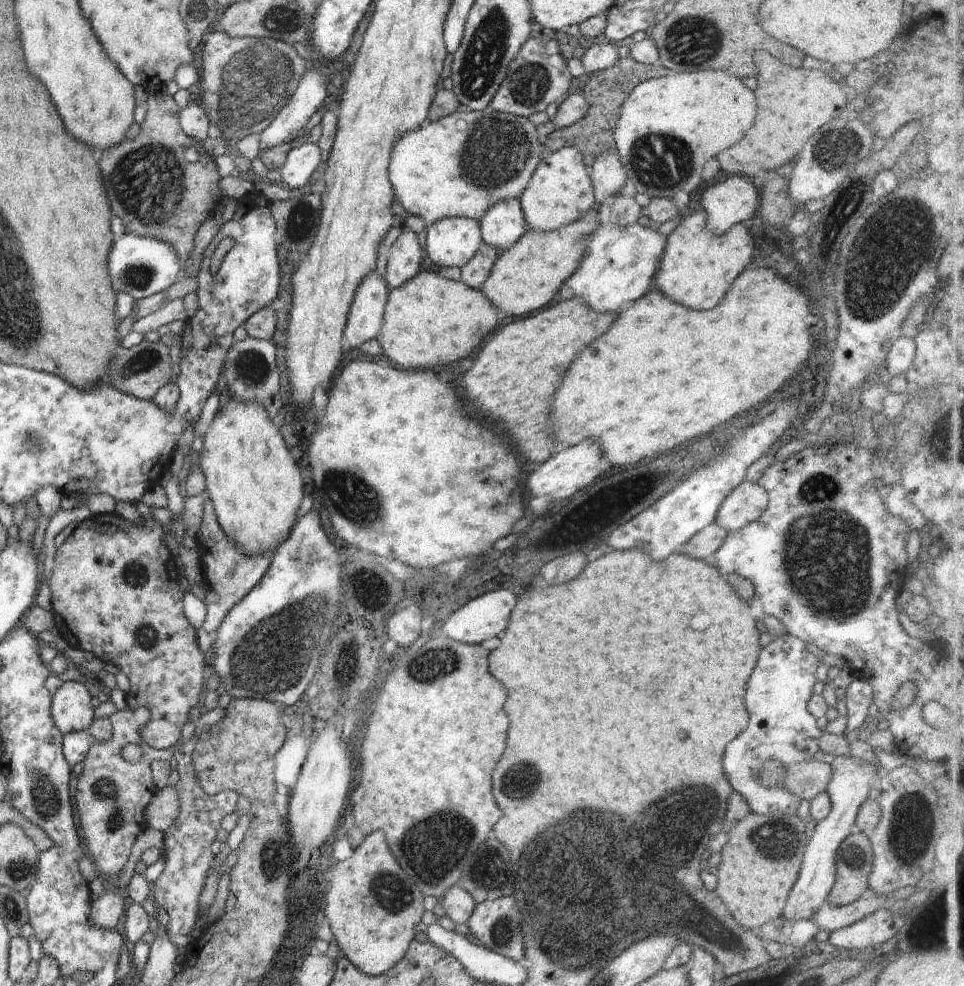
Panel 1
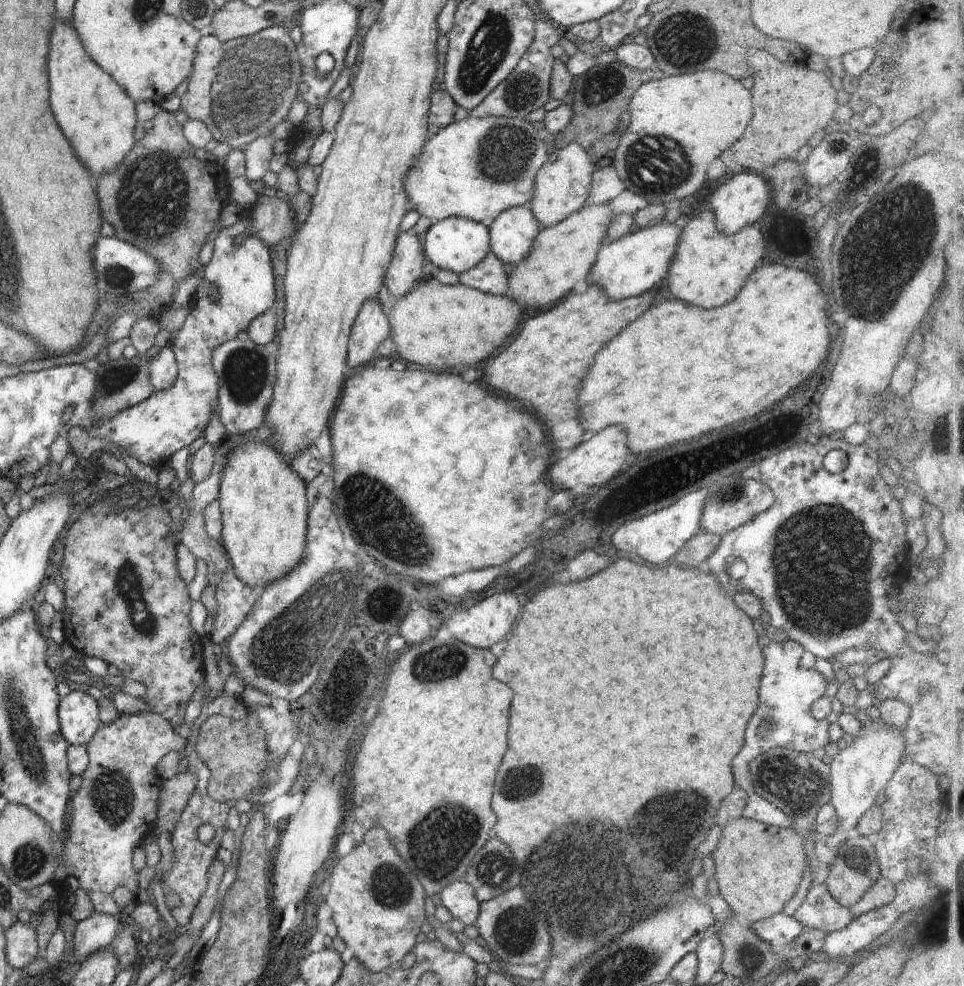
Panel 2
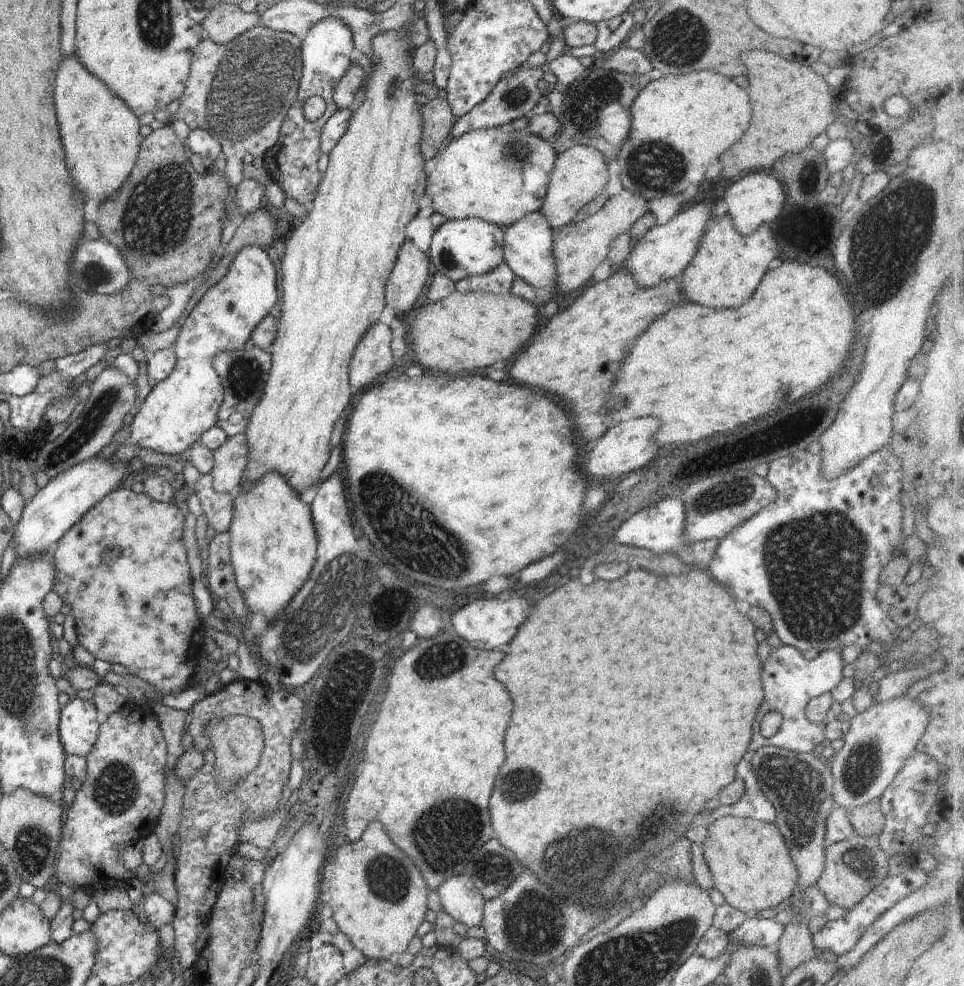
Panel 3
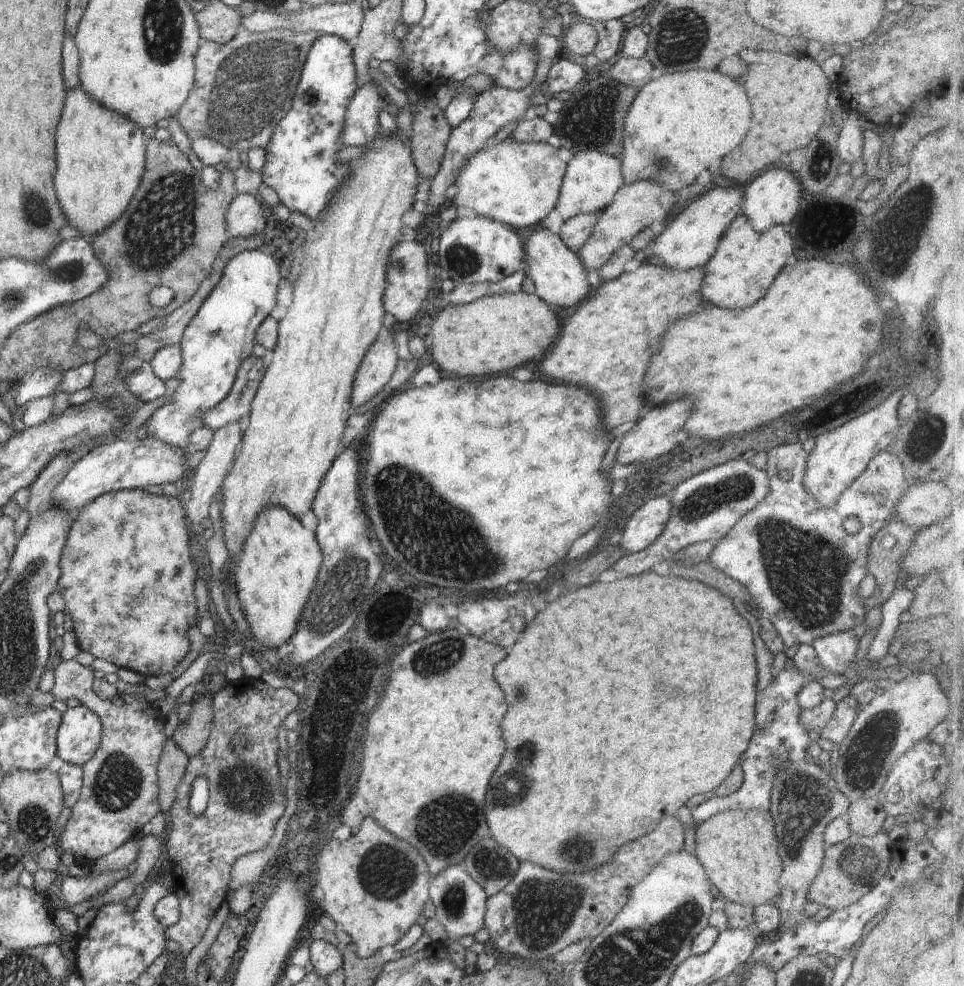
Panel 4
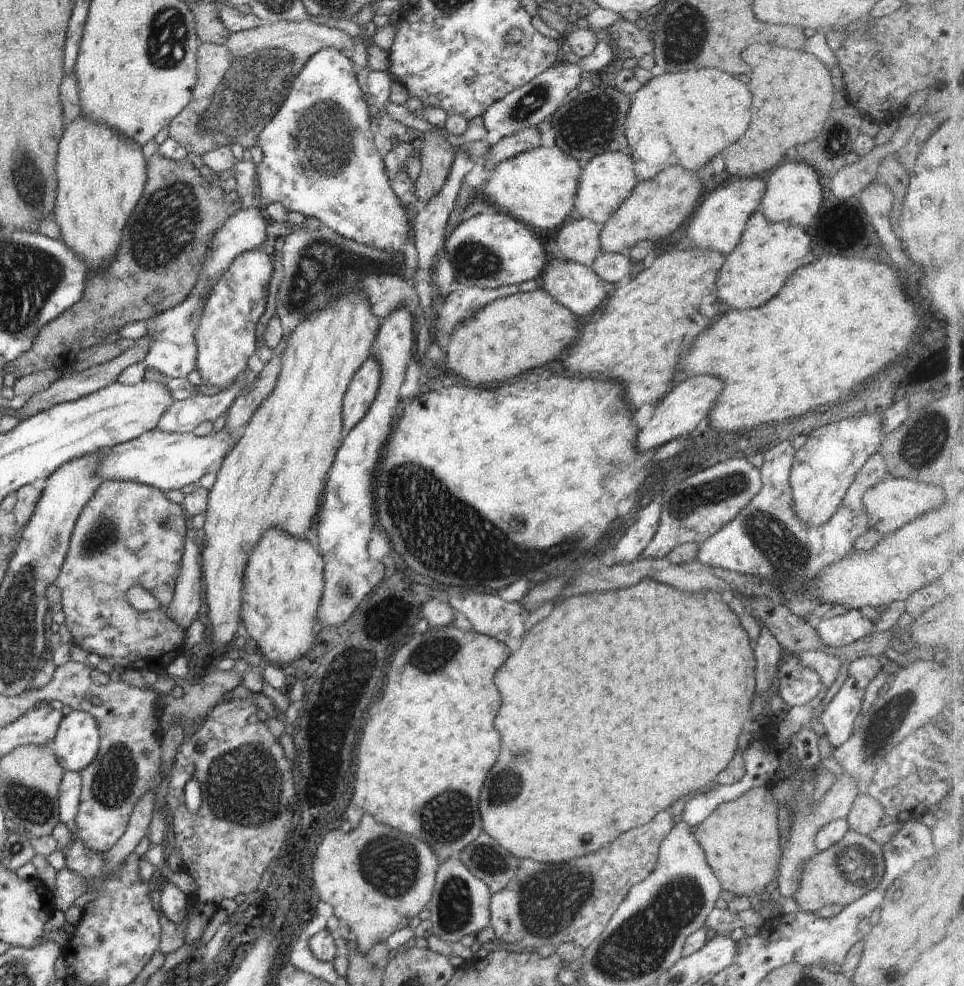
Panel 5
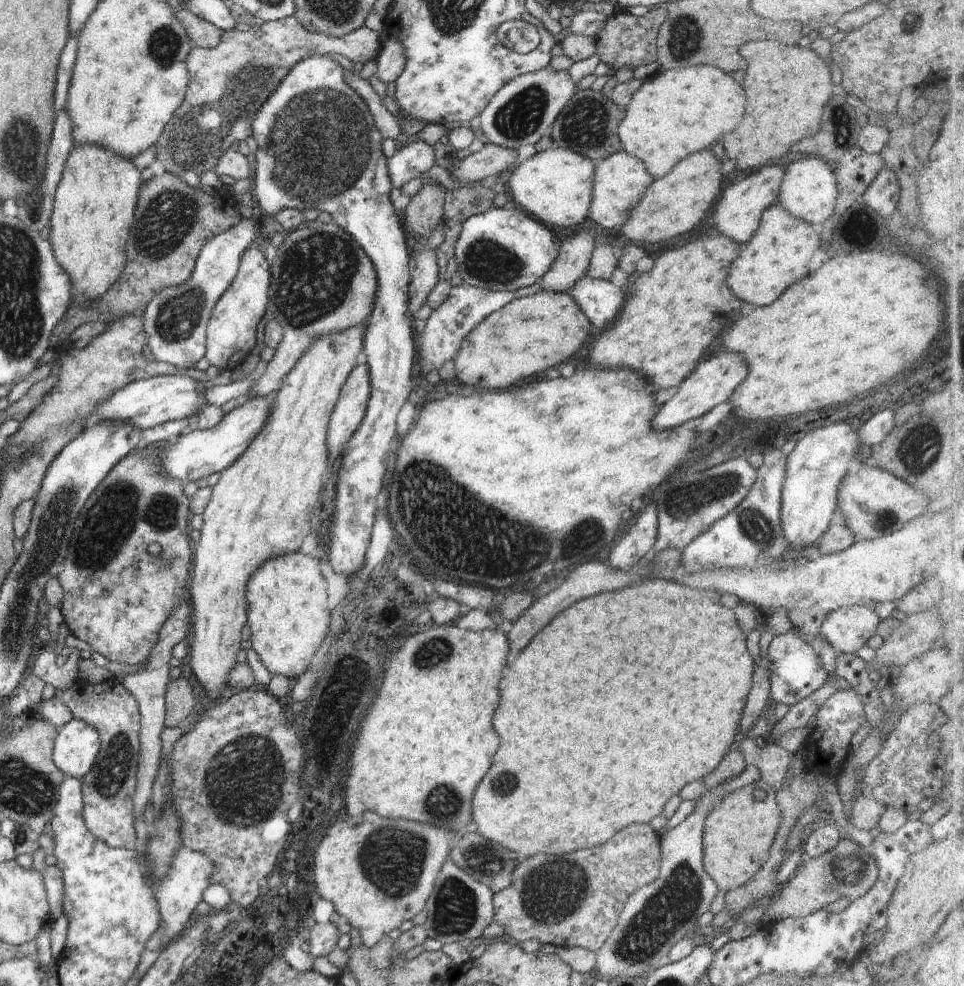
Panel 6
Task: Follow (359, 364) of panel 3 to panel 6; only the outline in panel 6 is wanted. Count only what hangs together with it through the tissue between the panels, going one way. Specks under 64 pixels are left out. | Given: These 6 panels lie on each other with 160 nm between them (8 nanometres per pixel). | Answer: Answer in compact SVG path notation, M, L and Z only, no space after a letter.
M357 364L342 385L337 403L330 415L327 447L331 467L338 457L342 457L345 444L360 426L371 390L369 368L367 365Z

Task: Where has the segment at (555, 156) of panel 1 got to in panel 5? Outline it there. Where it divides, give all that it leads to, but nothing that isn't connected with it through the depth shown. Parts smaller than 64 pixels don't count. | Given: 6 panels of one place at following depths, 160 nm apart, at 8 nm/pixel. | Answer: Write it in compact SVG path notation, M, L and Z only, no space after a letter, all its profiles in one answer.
M619 152L599 154L582 163L574 206L584 218L604 226L639 182L629 155Z

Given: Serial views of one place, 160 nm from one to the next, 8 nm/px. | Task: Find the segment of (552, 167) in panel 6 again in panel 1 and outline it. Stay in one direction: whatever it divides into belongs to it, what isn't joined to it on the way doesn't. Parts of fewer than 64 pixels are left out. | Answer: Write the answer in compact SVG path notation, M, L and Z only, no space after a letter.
M490 106L485 110L457 112L436 122L426 122L418 130L408 130L400 136L400 140L396 140L388 166L392 190L406 213L422 218L426 227L450 217L479 222L486 210L496 202L508 198L520 199L543 152L536 127L526 117L500 113Z

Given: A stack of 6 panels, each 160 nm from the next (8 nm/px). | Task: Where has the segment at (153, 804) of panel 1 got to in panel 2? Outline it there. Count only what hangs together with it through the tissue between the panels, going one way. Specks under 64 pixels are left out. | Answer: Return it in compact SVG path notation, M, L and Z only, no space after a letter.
M192 771L178 773L163 781L154 834L172 834L181 814L196 788L197 776Z

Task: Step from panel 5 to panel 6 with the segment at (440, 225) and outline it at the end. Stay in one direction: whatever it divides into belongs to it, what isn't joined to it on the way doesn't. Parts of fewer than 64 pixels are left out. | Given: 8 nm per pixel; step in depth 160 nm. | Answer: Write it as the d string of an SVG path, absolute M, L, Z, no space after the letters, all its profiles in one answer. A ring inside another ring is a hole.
M419 241L416 246L416 266L410 274L407 304L409 319L414 319L412 314L427 301L428 295L438 282L439 266L436 255L433 250L422 248L424 242ZM418 248L420 251L417 250Z

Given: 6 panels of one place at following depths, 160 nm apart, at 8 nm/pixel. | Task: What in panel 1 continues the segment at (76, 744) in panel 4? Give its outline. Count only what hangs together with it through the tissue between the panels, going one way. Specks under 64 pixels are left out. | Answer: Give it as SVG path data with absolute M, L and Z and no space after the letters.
M84 680L64 682L52 695L50 714L62 735L72 730L89 730L95 708Z

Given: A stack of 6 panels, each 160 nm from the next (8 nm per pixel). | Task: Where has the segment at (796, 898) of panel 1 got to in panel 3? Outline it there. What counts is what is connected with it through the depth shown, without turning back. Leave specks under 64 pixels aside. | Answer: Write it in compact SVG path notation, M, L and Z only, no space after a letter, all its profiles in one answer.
M903 695L890 702L877 702L848 721L850 727L844 736L844 747L827 761L833 778L832 794L836 807L849 814L854 808L862 808L882 797L896 778L894 768L898 766L896 770L900 771L924 734L930 720L928 714L928 708Z

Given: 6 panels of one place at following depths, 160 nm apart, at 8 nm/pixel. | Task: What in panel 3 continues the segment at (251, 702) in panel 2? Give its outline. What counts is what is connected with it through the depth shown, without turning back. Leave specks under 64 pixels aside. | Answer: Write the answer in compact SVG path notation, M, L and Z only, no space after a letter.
M233 716L214 718L206 724L206 734L212 744L212 752L215 756L214 770L216 770L216 788L230 794L236 790L247 777L259 766L264 747L264 735L258 721L249 717Z

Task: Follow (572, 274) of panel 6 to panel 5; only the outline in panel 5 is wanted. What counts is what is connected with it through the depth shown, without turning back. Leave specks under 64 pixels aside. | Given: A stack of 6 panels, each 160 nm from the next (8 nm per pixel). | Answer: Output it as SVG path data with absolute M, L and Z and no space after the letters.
M586 218L570 219L562 225L558 234L556 234L556 244L558 249L555 257L564 261L572 261L581 265L590 267L596 260L596 257L602 254L601 244L599 242L601 226L594 221Z

